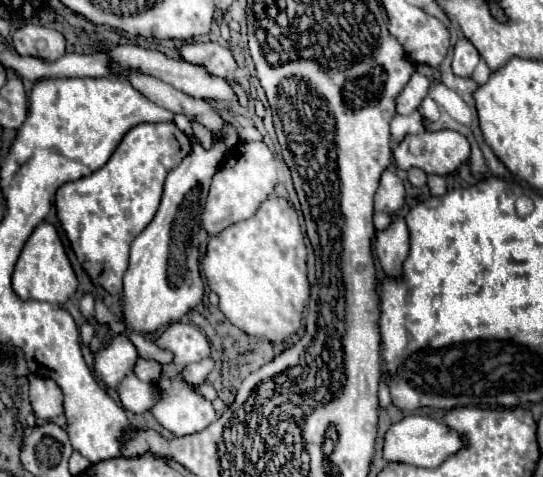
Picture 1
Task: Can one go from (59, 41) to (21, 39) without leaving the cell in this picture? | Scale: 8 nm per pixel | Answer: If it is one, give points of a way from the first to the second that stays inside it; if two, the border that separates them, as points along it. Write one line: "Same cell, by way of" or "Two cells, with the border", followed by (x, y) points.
Same cell, by way of (39, 30)

